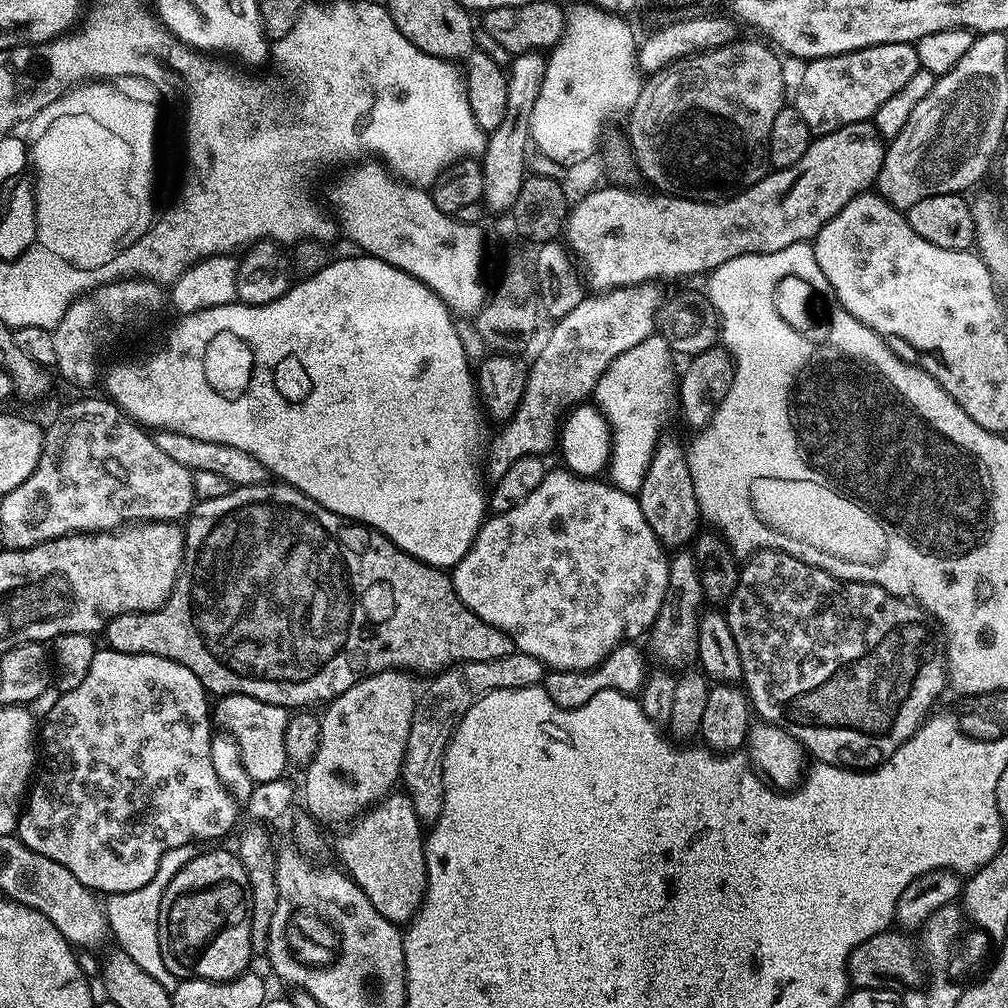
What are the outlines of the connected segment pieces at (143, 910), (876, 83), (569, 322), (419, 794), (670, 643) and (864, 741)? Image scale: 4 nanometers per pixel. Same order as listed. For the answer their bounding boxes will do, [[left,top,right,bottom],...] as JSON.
[[106,843,198,993],[794,44,920,137],[482,282,662,481],[399,650,545,822],[651,550,705,670],[726,548,948,770]]

